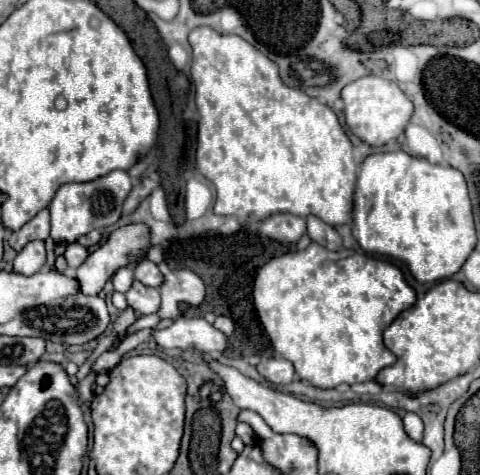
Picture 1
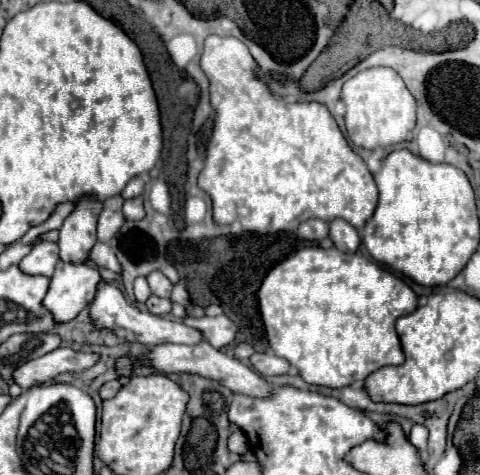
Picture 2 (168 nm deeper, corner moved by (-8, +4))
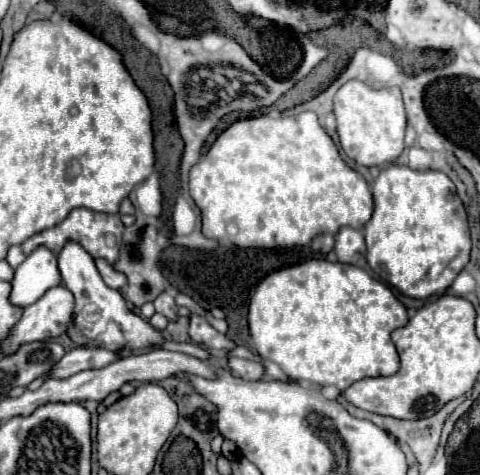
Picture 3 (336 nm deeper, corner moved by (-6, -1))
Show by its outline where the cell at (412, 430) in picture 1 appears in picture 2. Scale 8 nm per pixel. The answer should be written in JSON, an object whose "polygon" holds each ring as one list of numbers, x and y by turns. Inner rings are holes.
{"polygon":[[414,425,410,431,410,443,418,449,418,455,424,459,426,457,426,441,428,441,428,429,422,425]]}

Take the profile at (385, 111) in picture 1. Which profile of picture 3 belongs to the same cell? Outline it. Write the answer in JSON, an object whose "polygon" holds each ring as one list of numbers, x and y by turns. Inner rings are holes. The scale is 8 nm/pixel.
{"polygon":[[362,80,346,82,334,96,334,114,338,122,340,146,350,160,362,166,380,166,394,162,404,150,406,110,398,86,372,88]]}

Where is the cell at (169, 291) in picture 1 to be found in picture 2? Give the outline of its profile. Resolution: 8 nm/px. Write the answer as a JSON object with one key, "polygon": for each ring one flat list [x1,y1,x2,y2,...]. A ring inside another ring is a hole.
{"polygon":[[180,281,178,285,174,285,174,289,172,289,172,297,170,297,174,303,180,303,180,305,188,305,188,291,186,291,186,285,184,285,184,281]]}

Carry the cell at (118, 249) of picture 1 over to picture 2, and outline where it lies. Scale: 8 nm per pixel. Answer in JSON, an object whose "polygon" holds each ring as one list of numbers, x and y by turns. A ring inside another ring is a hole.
{"polygon":[[58,261,42,301,54,323,72,321,96,295,96,281,100,281,100,273,90,265,68,265]]}

